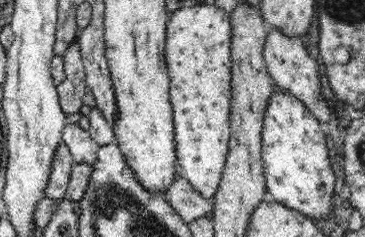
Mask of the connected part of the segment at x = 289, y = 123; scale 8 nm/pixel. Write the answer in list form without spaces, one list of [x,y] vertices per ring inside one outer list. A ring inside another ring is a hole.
[[[277,87],[264,106],[263,119],[261,155],[266,189],[271,197],[310,219],[327,219],[327,215],[333,210],[335,175],[320,121],[290,90]]]

